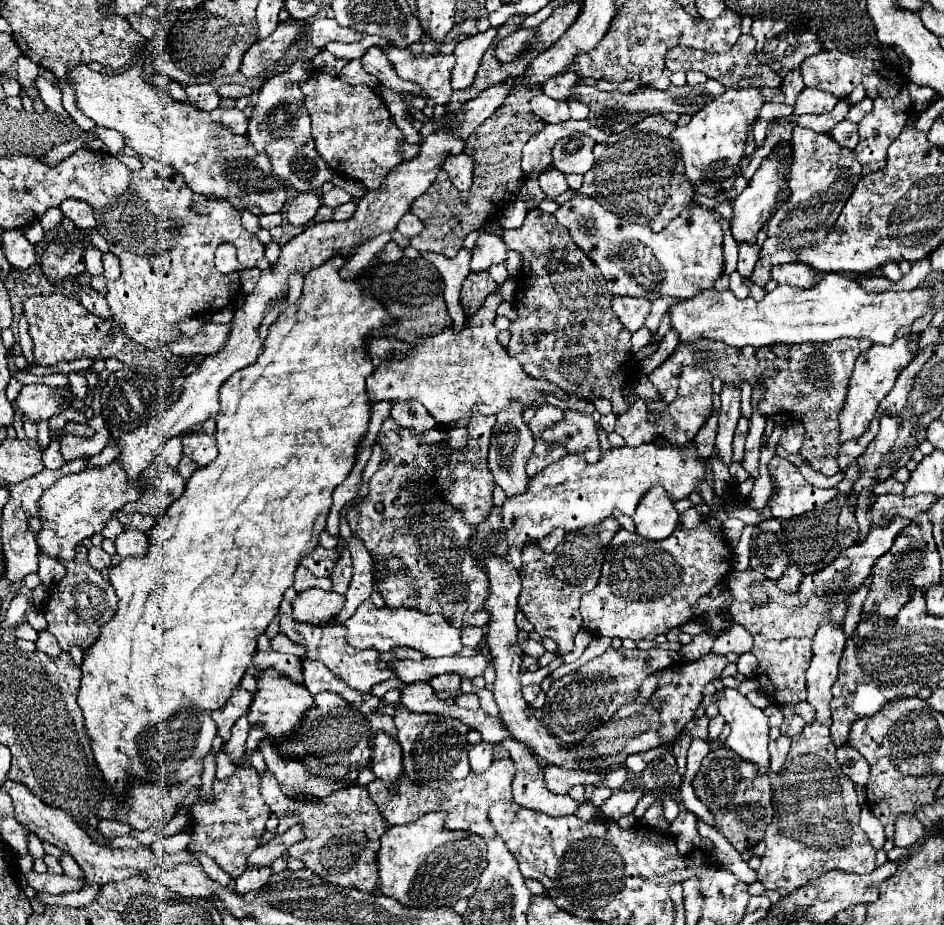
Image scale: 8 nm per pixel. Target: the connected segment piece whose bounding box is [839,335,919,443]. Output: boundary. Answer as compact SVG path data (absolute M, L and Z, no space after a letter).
M903 335L897 337L893 341L893 345L873 345L867 353L861 353L855 361L855 371L851 375L849 381L849 395L847 395L847 403L839 415L839 423L841 423L841 443L847 439L857 439L859 435L863 435L869 429L871 419L875 417L879 403L889 395L889 391L893 389L899 373L909 365L911 359L917 357L917 349L909 349L911 335Z

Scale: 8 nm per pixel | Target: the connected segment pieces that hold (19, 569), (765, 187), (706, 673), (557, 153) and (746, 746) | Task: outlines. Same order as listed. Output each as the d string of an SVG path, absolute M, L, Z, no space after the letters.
M77 459L71 463L65 463L61 469L51 471L51 469L43 469L41 473L23 479L21 483L9 485L9 493L11 493L11 501L5 505L3 509L3 523L1 523L1 537L3 537L3 555L5 555L5 581L17 585L25 575L35 573L37 571L37 543L35 543L35 535L29 527L29 517L37 517L39 511L39 499L43 495L45 489L49 489L59 477L63 475L71 475L71 473L79 473L85 469L87 459Z
M769 155L761 163L757 173L753 175L749 187L737 199L733 199L733 217L729 219L729 225L731 225L731 235L737 243L755 243L757 241L757 233L769 221L769 217L775 209L775 195L785 181L787 181L787 177L779 175L779 159L775 155Z
M707 653L705 659L693 661L693 663L683 663L679 667L673 669L665 669L665 671L657 671L657 679L659 679L659 689L653 693L653 705L661 711L661 729L659 729L659 737L663 739L663 745L673 741L685 727L685 723L689 723L701 703L703 697L703 689L707 683L715 681L721 677L721 671L727 665L727 657L725 655L717 655L717 653Z
M589 135L563 137L553 147L553 167L563 173L587 173L593 167L593 147Z
M723 687L721 693L717 693L717 709L719 715L729 723L731 733L725 741L725 745L729 749L733 749L737 755L741 755L743 759L755 763L759 769L767 769L769 767L769 751L767 751L767 743L769 743L769 725L767 725L767 717L761 709L753 707L745 695L741 695L737 689L731 687Z

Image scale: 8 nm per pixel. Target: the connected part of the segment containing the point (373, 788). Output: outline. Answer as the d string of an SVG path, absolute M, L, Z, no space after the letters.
M493 759L491 767L485 773L475 773L469 771L469 775L461 781L445 783L445 787L417 787L417 783L409 783L405 775L397 779L397 787L385 787L379 779L373 779L367 785L369 797L381 811L381 817L385 817L385 823L389 827L393 825L403 825L403 823L413 823L421 815L431 813L431 811L445 811L445 829L449 831L469 831L475 835L481 835L485 841L493 839L497 833L493 825L489 823L487 811L489 805L495 801L509 801L511 799L511 781L515 775L515 765L511 759Z

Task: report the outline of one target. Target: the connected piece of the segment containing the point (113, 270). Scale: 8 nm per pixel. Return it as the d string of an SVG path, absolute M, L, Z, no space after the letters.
M113 253L103 255L103 267L105 267L105 279L115 281L119 277L119 259L115 259Z

